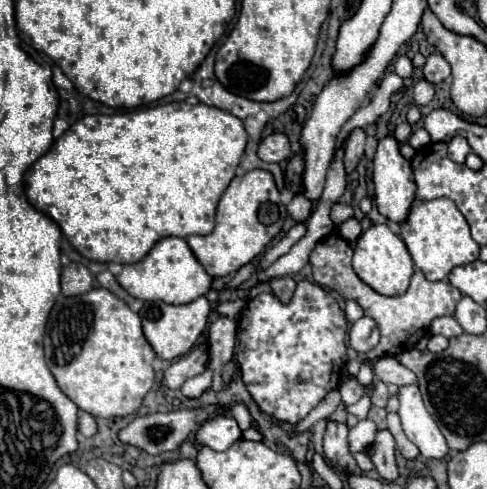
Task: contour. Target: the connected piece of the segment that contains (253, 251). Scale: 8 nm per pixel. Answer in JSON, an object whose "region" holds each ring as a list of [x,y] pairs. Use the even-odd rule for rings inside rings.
{"region":[[[264,169],[248,171],[244,177],[234,177],[218,203],[216,227],[210,235],[190,235],[186,241],[202,267],[212,277],[224,277],[238,271],[242,265],[256,259],[282,231],[288,213],[278,197],[274,177]]]}

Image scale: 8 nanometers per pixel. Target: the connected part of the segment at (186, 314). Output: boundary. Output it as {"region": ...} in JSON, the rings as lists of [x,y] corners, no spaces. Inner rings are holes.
{"region":[[[198,297],[192,303],[186,305],[168,305],[162,301],[146,301],[144,307],[140,309],[140,319],[142,319],[142,329],[144,335],[148,339],[148,343],[152,345],[152,349],[156,351],[156,355],[160,359],[178,359],[182,355],[186,355],[196,339],[202,335],[202,331],[208,325],[208,315],[212,311],[212,305],[206,297]]]}

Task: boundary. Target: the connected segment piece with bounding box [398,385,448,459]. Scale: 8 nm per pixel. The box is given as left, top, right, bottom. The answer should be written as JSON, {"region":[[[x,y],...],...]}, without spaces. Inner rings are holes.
{"region":[[[416,385],[400,387],[398,399],[400,399],[398,415],[402,419],[406,437],[420,449],[422,457],[442,459],[448,453],[448,445],[446,445],[446,439],[440,433],[436,421],[426,411],[418,387]]]}

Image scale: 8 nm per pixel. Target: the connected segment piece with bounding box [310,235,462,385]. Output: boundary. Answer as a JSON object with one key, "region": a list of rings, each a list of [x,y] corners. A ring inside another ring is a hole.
{"region":[[[328,235],[328,237],[324,237],[314,247],[314,251],[310,253],[310,265],[312,265],[314,281],[318,285],[334,289],[344,299],[356,301],[364,309],[364,315],[372,317],[378,323],[380,343],[362,357],[364,363],[362,363],[360,373],[356,377],[362,385],[368,385],[368,383],[374,381],[374,375],[372,375],[372,361],[374,359],[388,357],[388,355],[398,355],[398,353],[402,353],[406,349],[414,349],[414,345],[418,343],[418,339],[428,333],[428,327],[430,327],[432,319],[442,317],[442,315],[452,315],[456,303],[462,297],[462,293],[454,285],[450,285],[446,279],[442,279],[442,281],[428,281],[422,275],[422,271],[418,271],[418,269],[414,271],[410,287],[408,287],[408,291],[404,295],[386,297],[386,295],[376,293],[372,287],[368,287],[354,273],[354,269],[352,269],[352,247],[340,235]]]}

